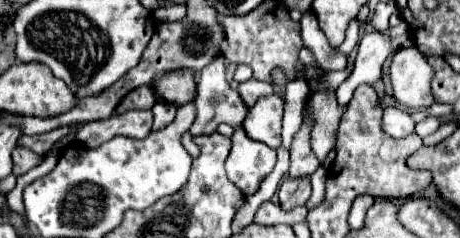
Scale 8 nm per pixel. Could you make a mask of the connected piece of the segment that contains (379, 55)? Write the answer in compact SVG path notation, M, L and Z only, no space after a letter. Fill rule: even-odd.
M367 33L359 47L357 47L357 59L355 59L355 67L351 77L344 81L336 90L337 101L340 105L347 105L357 85L367 83L367 85L375 85L381 81L381 69L383 63L387 59L389 53L401 49L401 47L409 47L413 45L411 37L403 35L397 37L395 41L383 33Z

